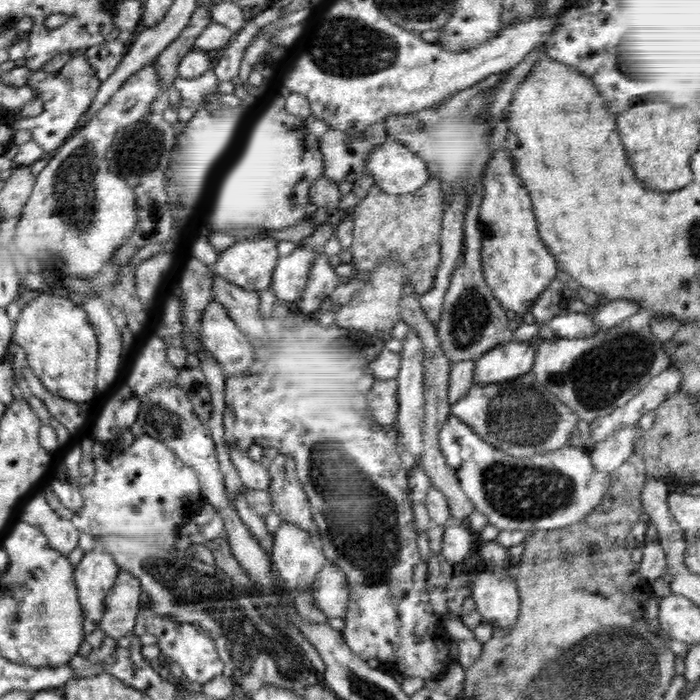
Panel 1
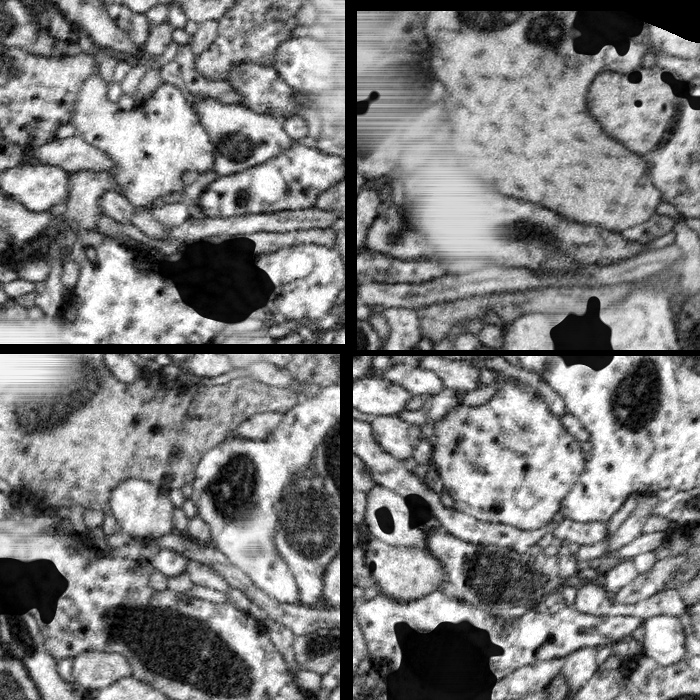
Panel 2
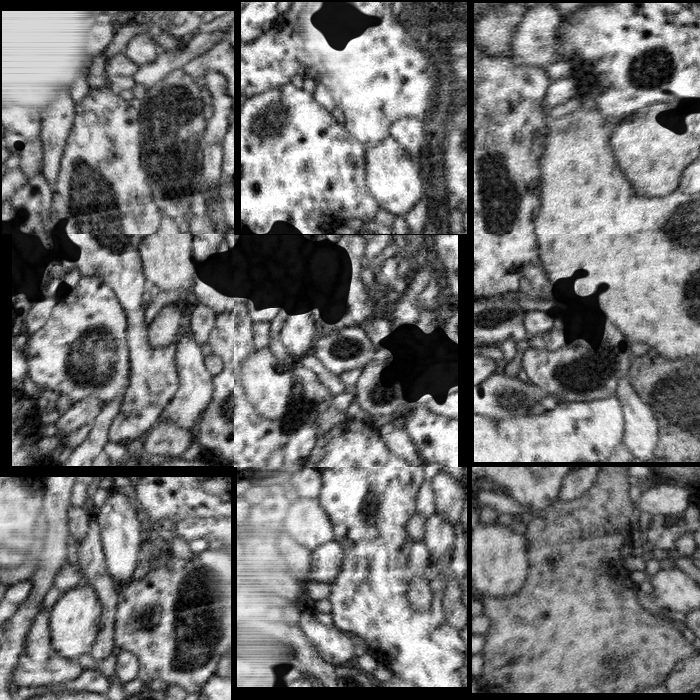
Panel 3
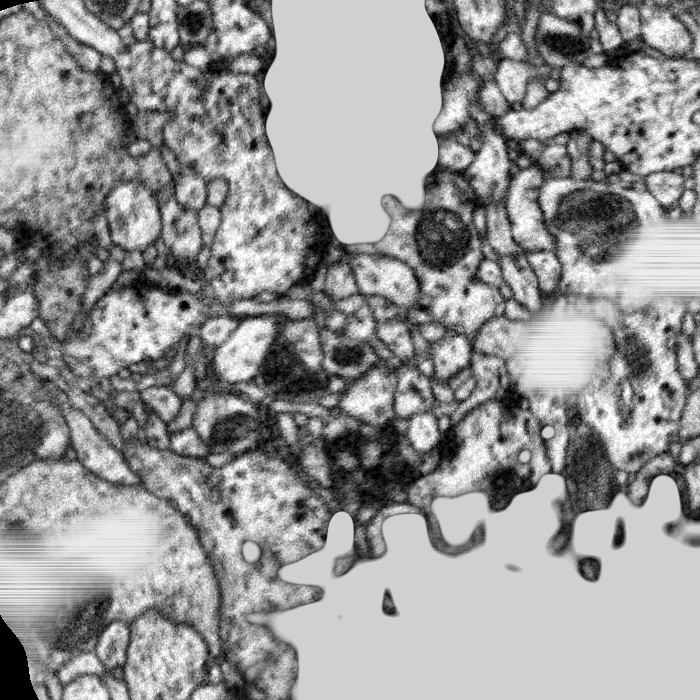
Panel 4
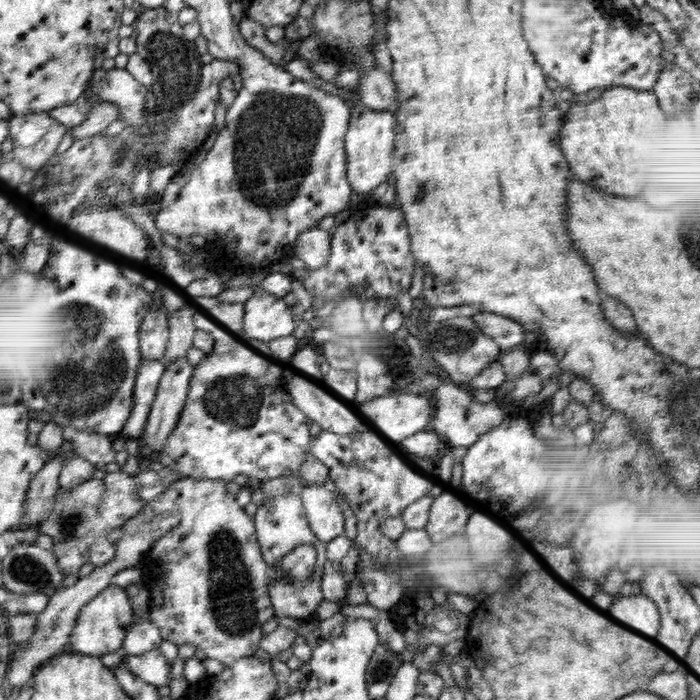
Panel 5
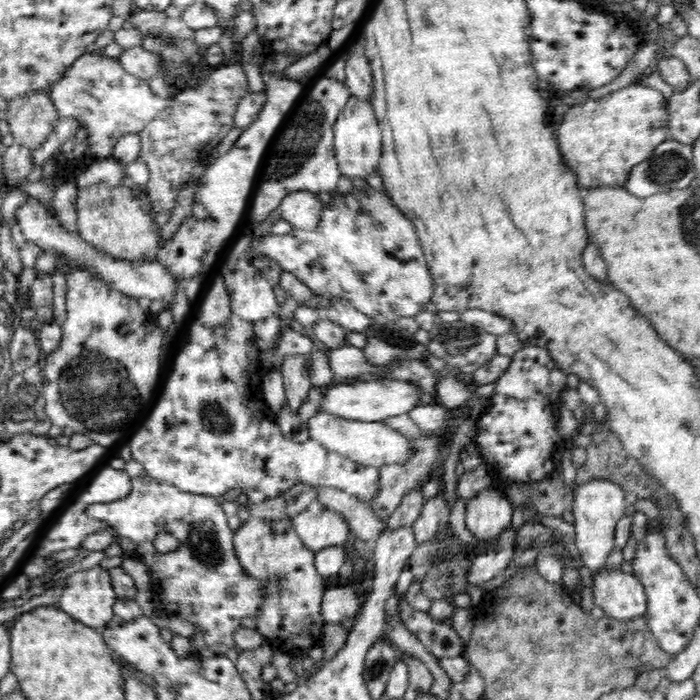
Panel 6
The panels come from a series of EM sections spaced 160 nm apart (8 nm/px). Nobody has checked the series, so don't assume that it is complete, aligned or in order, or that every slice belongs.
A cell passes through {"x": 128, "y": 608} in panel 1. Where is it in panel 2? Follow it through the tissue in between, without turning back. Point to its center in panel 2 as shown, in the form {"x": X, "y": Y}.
{"x": 74, "y": 152}

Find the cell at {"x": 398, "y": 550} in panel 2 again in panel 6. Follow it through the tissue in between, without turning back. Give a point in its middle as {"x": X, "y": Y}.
{"x": 109, "y": 219}

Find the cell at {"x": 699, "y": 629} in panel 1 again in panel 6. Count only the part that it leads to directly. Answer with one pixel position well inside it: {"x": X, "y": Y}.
{"x": 621, "y": 595}

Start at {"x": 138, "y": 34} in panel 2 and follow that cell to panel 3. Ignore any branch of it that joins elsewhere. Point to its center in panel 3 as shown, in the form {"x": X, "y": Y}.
{"x": 299, "y": 558}

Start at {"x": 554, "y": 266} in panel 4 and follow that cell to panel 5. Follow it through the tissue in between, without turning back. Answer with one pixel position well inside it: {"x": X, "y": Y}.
{"x": 155, "y": 332}

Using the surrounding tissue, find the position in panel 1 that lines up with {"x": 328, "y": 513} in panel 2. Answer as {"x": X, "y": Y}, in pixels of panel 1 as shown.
{"x": 530, "y": 396}

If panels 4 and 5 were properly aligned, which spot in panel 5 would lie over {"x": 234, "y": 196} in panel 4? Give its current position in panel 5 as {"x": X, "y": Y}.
{"x": 394, "y": 519}

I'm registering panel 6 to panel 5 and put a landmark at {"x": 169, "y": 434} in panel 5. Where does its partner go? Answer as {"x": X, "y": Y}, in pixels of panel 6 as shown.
{"x": 152, "y": 440}

